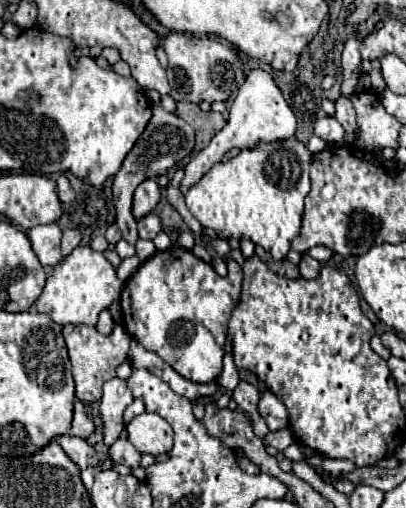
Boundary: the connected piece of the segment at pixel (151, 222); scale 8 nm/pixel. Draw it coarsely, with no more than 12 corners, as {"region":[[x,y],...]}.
{"region":[[157,215],[137,221],[141,239],[153,239],[163,229]]}

